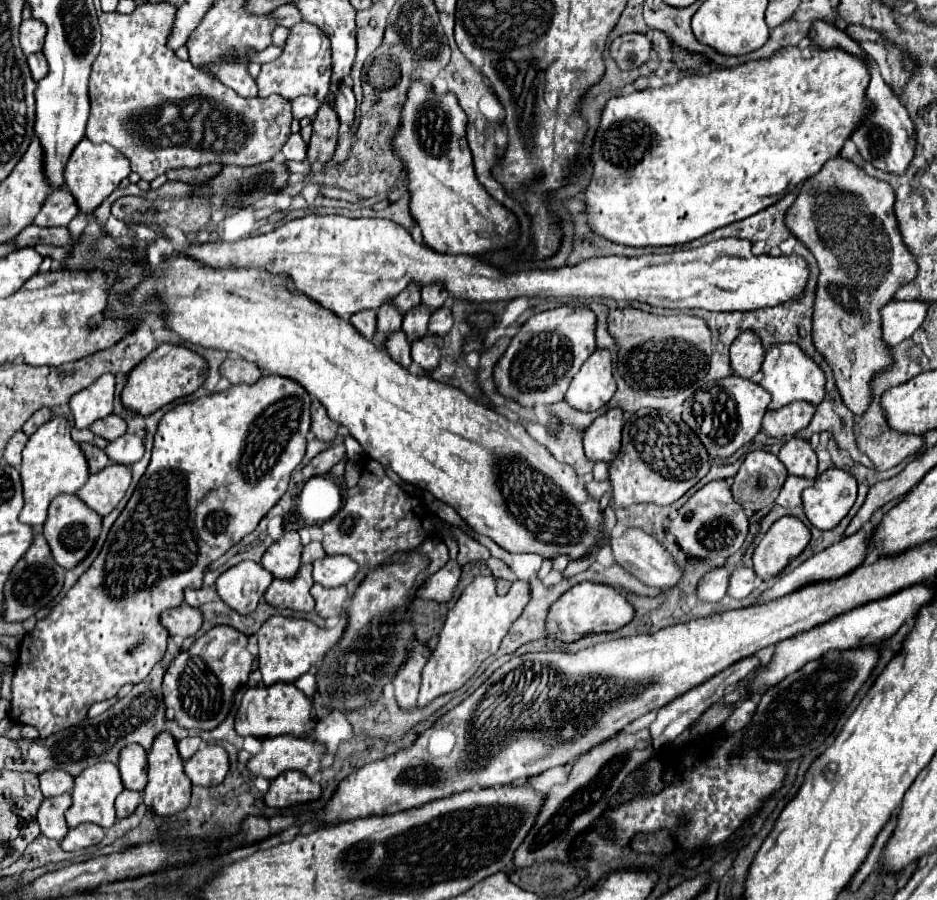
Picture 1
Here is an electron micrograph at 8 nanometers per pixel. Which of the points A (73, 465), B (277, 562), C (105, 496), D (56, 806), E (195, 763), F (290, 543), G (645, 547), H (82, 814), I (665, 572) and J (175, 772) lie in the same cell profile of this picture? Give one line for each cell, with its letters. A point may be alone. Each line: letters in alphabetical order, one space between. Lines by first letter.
A
B F
C
D
E
G I
H
J

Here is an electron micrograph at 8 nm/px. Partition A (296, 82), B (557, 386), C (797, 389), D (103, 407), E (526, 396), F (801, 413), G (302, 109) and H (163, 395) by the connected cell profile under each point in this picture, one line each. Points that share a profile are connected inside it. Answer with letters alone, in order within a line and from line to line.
A
B E
C
D
F
G
H

